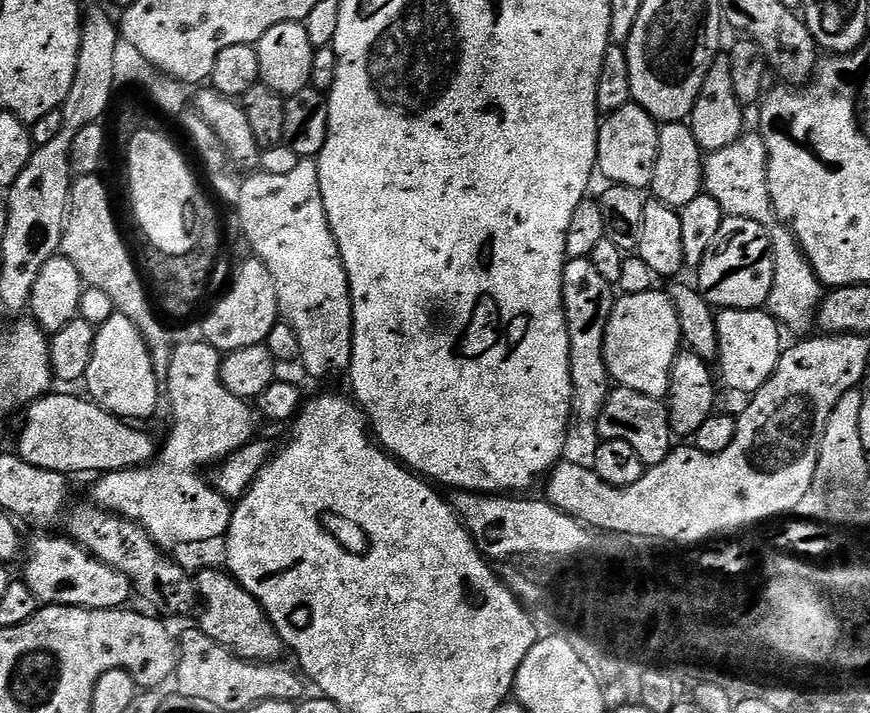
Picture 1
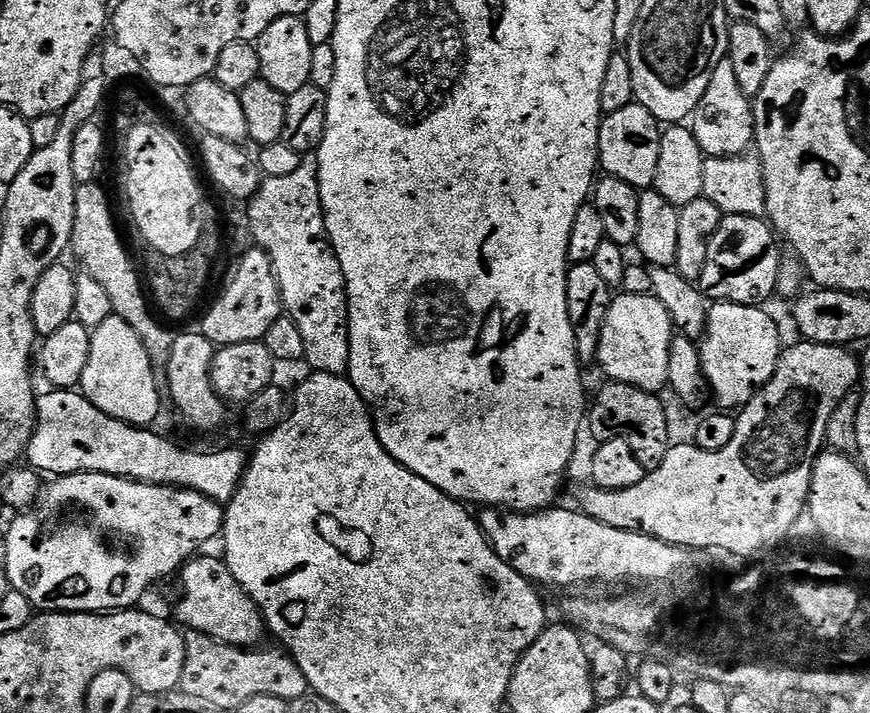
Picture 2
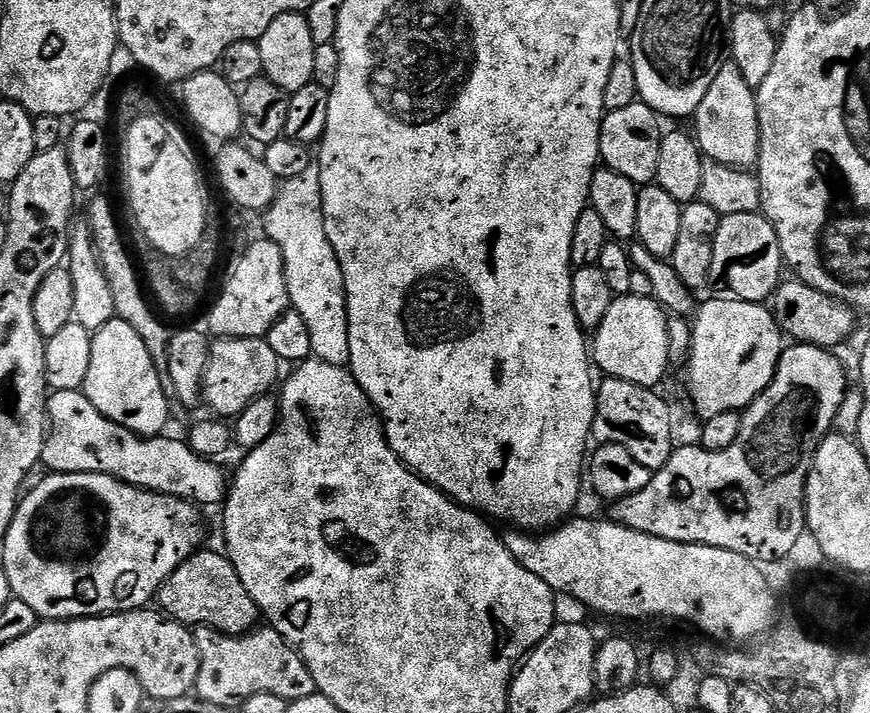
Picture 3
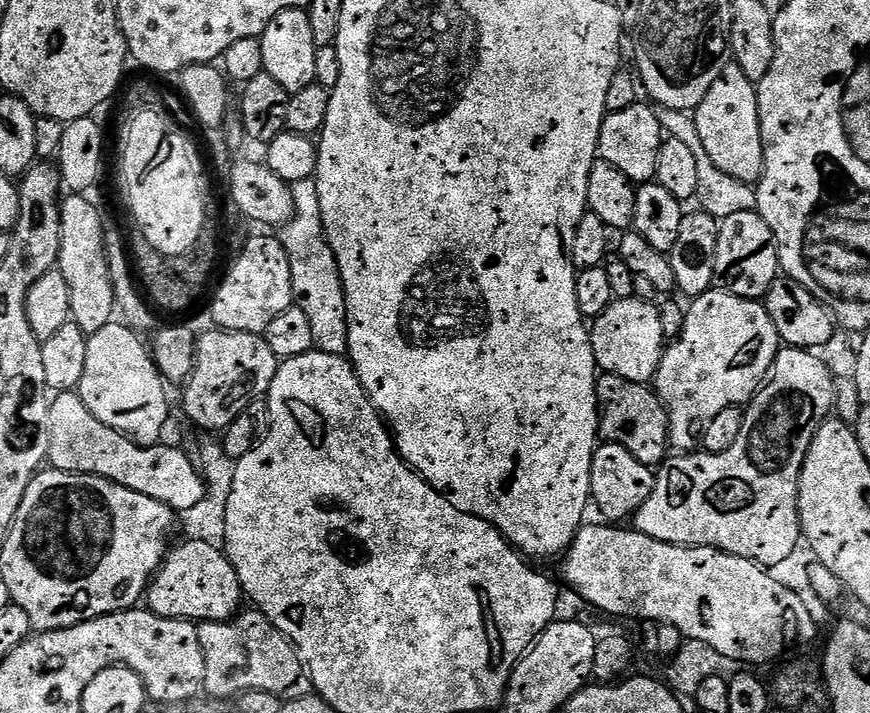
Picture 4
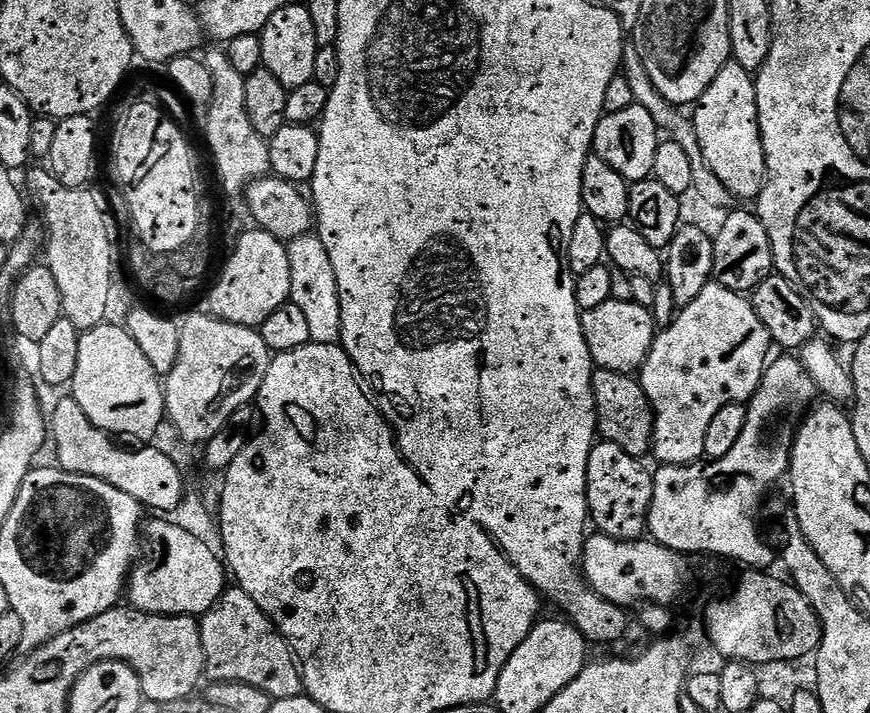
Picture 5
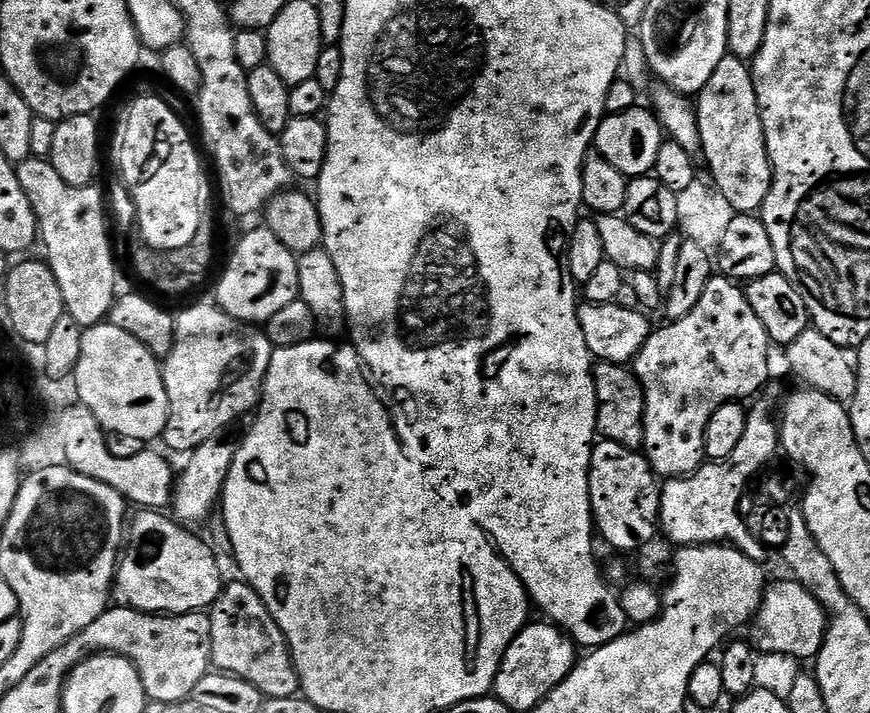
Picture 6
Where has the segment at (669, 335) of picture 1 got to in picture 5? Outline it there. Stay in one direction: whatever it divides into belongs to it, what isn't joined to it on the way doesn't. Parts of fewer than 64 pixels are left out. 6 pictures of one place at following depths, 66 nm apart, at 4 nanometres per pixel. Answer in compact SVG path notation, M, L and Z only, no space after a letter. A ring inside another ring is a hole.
M611 299L602 302L602 306L594 306L594 310L581 311L580 321L593 365L615 372L639 373L658 335L656 320L651 311L632 300Z

